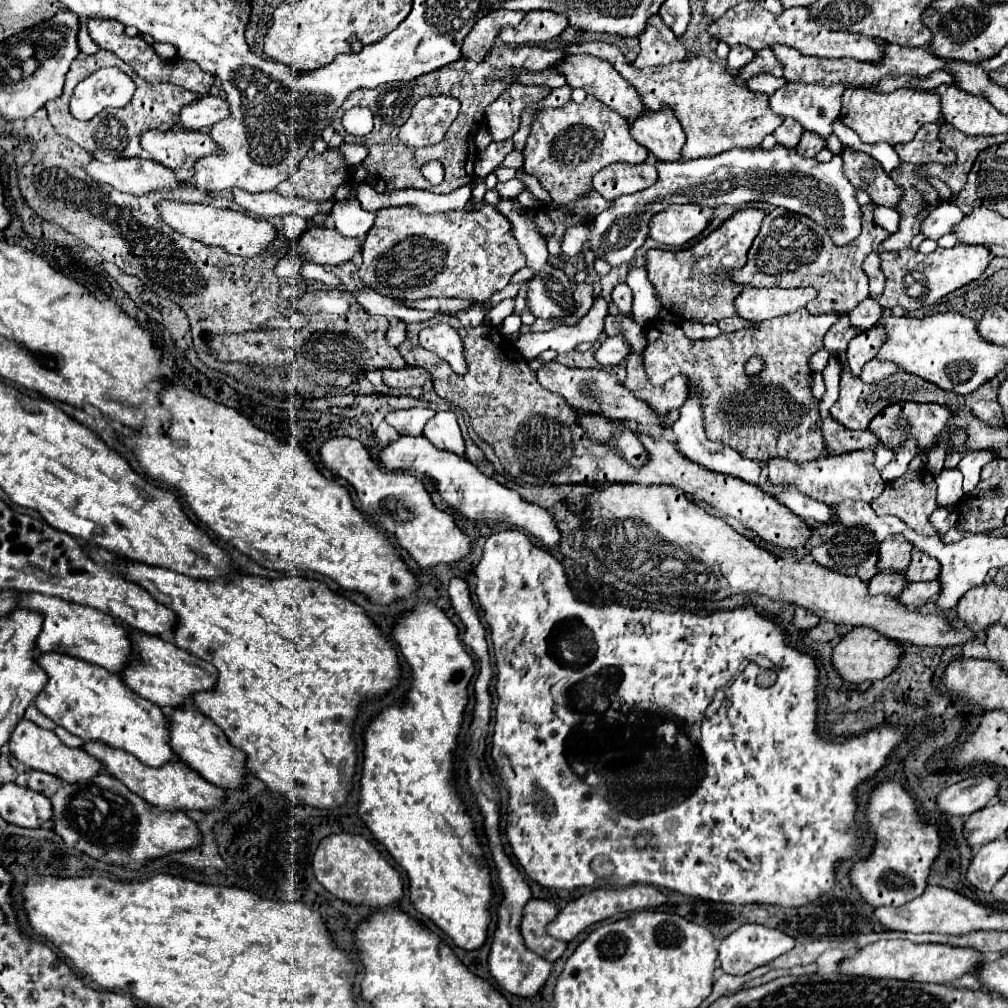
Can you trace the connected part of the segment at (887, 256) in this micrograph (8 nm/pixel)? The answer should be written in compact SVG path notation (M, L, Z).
M955 245L951 249L937 247L933 253L923 255L913 249L903 249L899 253L883 253L881 269L887 277L887 285L883 295L879 297L881 307L893 309L901 305L907 311L913 311L921 305L931 305L947 293L975 281L989 265L989 251L983 245Z

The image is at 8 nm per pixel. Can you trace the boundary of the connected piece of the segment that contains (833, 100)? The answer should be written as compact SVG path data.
M787 83L783 89L779 89L775 95L769 97L771 109L781 117L791 117L799 121L805 129L817 131L821 137L831 135L831 123L839 117L841 107L841 95L847 89L847 85L801 85L801 83Z

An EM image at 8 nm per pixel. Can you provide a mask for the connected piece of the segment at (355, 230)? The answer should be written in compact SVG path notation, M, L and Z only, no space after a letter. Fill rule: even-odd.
M347 199L347 201L337 201L333 211L331 211L331 217L337 221L337 231L347 235L347 237L357 237L357 239L363 239L365 233L371 229L373 225L373 219L375 215L361 209L359 201L357 199ZM343 211L347 211L347 219L343 219Z

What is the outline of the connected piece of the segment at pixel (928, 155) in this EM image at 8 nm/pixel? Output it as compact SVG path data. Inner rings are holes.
M927 123L917 131L913 141L895 145L899 159L907 163L941 163L945 167L955 165L957 153L937 139L937 131L939 123Z

